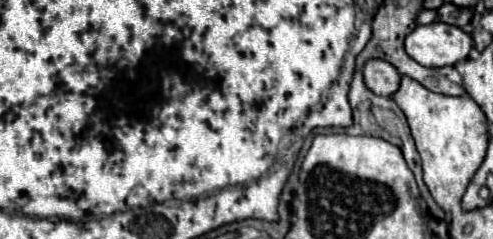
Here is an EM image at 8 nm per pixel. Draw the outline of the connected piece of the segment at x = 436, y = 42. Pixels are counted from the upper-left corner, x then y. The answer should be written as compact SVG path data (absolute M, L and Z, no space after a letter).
M444 22L416 26L406 36L406 52L418 64L432 68L454 66L458 60L468 58L472 46L472 36L468 32Z

